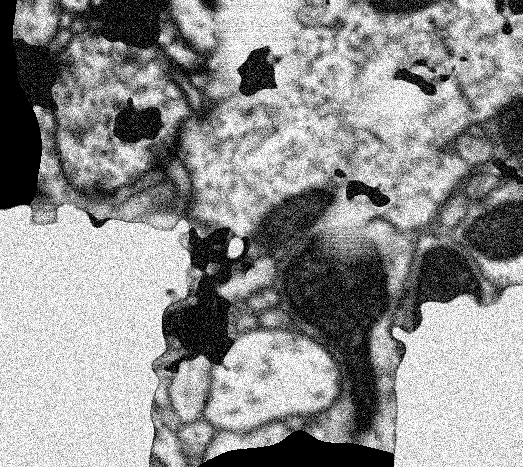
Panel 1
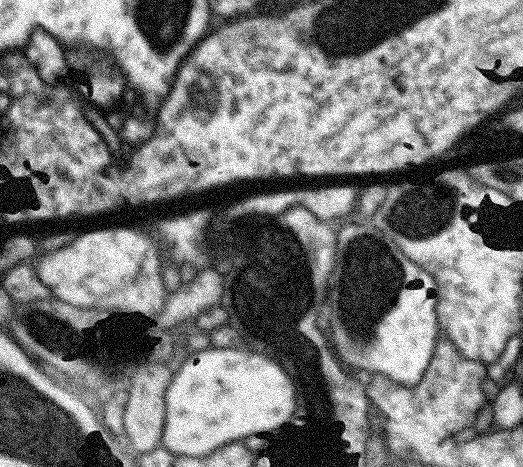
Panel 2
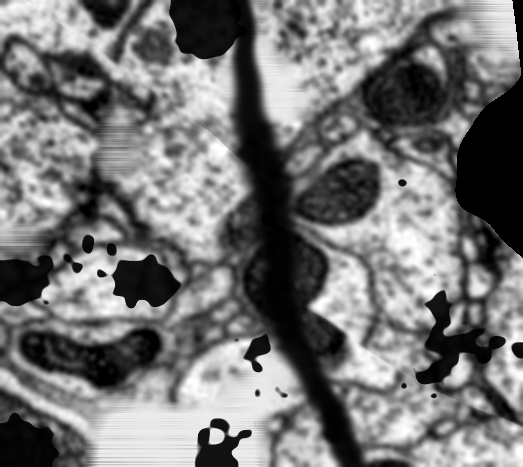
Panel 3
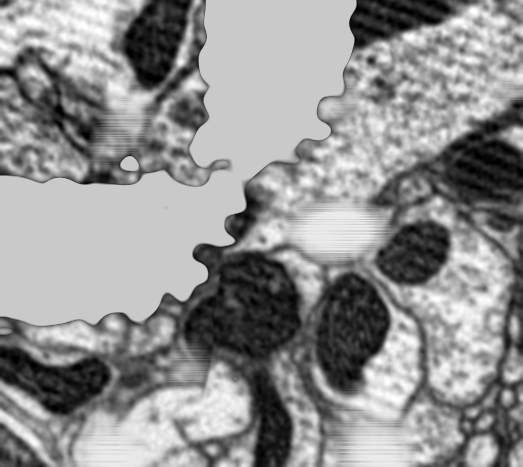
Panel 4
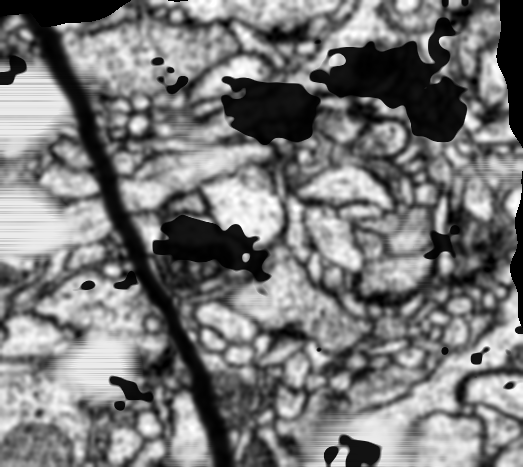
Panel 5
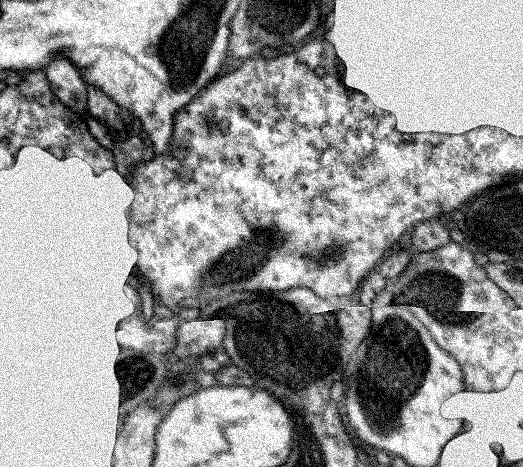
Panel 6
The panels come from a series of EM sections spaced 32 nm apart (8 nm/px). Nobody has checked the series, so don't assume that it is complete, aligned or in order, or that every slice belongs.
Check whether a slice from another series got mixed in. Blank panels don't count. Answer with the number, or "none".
5

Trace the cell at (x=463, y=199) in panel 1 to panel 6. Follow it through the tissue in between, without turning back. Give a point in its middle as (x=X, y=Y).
(x=374, y=286)

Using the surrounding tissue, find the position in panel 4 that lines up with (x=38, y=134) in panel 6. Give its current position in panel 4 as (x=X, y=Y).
(x=12, y=137)

